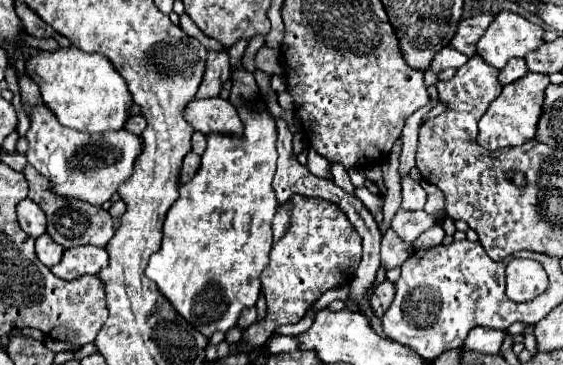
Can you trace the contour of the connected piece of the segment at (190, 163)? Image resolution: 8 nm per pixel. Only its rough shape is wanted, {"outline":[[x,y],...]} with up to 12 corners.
{"outline":[[196,153],[184,157],[180,169],[180,183],[194,177],[200,167],[200,157]]}

